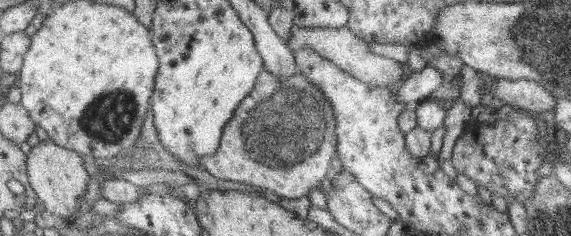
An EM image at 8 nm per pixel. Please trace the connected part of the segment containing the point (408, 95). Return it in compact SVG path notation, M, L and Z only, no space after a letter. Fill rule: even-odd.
M426 66L418 73L409 73L409 76L403 80L400 86L393 89L395 98L399 102L417 102L421 103L431 98L435 90L439 90L444 82L450 78L443 75L441 70L435 67Z

